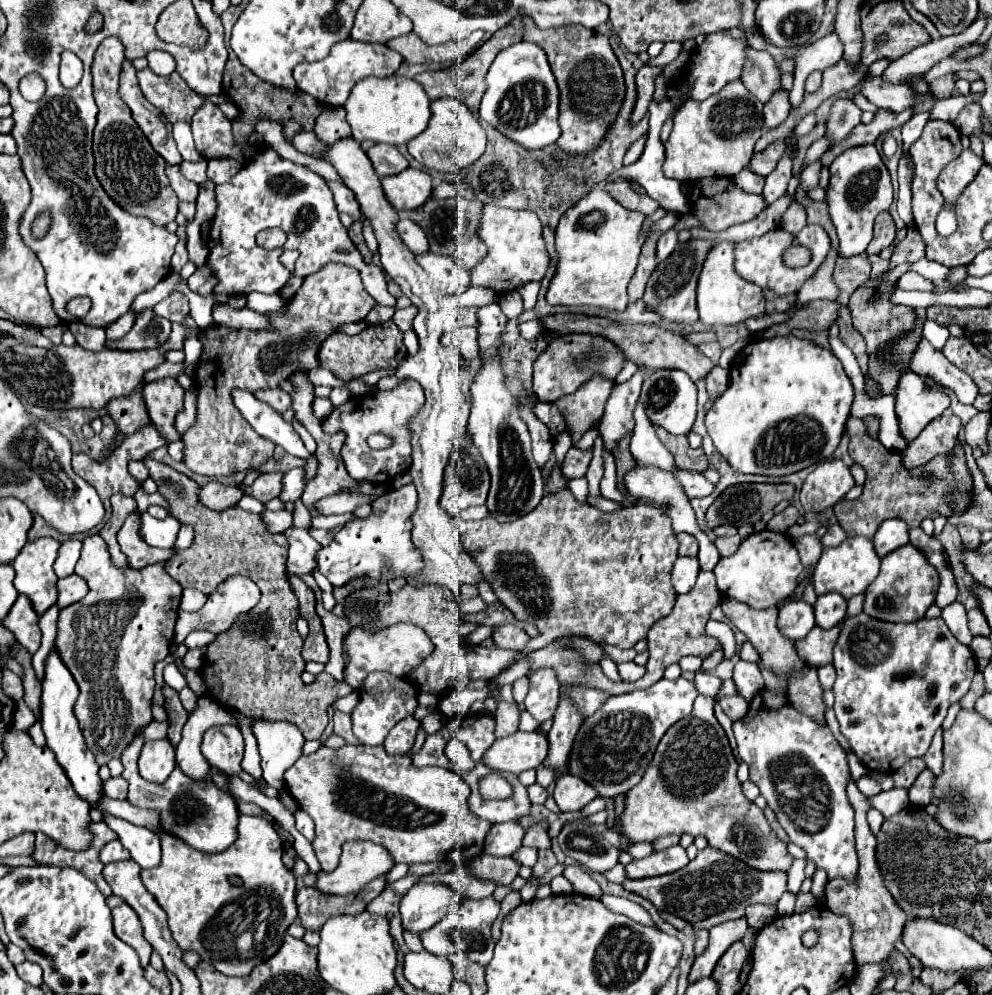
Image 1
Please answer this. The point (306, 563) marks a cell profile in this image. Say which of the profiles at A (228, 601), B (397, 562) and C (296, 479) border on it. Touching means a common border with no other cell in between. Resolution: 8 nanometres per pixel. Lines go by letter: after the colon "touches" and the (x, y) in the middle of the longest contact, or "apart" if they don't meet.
A: apart
B: touches (316, 557)
C: apart

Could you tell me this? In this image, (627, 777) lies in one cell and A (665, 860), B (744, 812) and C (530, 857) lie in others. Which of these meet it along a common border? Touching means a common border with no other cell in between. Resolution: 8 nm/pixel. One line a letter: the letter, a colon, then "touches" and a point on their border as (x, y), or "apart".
A: apart
B: touches (659, 742)
C: apart

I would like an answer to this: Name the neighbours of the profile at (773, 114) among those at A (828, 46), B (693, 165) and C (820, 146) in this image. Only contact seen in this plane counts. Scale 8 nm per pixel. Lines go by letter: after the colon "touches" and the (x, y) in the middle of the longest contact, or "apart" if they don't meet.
A: touches (789, 100)
B: touches (763, 116)
C: apart

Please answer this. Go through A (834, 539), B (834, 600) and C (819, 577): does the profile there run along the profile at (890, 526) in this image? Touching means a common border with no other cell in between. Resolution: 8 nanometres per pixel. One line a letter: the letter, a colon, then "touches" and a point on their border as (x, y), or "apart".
A: apart
B: apart
C: touches (875, 550)

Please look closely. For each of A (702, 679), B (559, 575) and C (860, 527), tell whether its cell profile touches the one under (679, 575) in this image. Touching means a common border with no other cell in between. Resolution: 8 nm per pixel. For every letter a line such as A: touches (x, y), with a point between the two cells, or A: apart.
A: apart
B: touches (670, 577)
C: apart

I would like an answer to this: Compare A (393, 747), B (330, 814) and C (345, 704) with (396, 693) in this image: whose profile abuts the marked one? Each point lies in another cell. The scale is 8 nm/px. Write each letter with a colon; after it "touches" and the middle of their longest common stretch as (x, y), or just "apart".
A: touches (395, 725)
B: touches (370, 745)
C: touches (357, 702)

